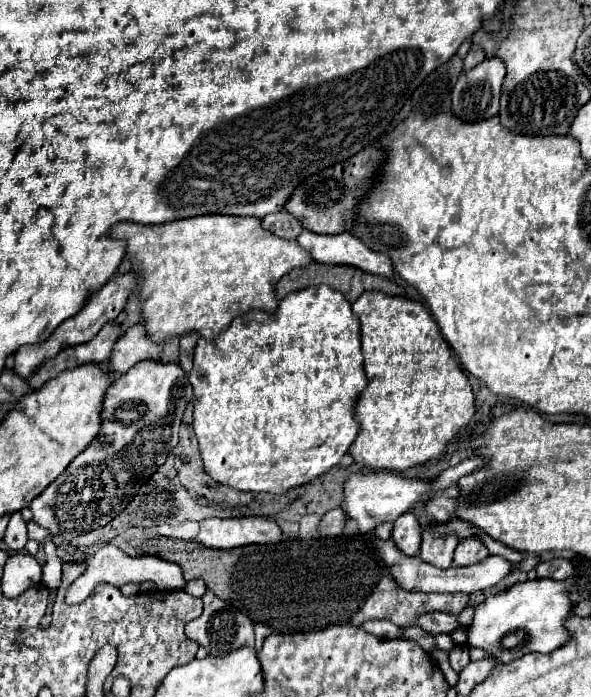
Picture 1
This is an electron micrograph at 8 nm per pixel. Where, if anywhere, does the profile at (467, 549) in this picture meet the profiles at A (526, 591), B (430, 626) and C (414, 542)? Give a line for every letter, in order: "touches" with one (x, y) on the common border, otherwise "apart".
A: apart
B: apart
C: apart

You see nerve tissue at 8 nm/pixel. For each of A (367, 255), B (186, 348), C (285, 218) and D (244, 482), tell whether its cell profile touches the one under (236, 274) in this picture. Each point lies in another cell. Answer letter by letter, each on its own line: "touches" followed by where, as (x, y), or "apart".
A: touches (305, 250)
B: touches (190, 332)
C: touches (273, 233)
D: touches (240, 314)

